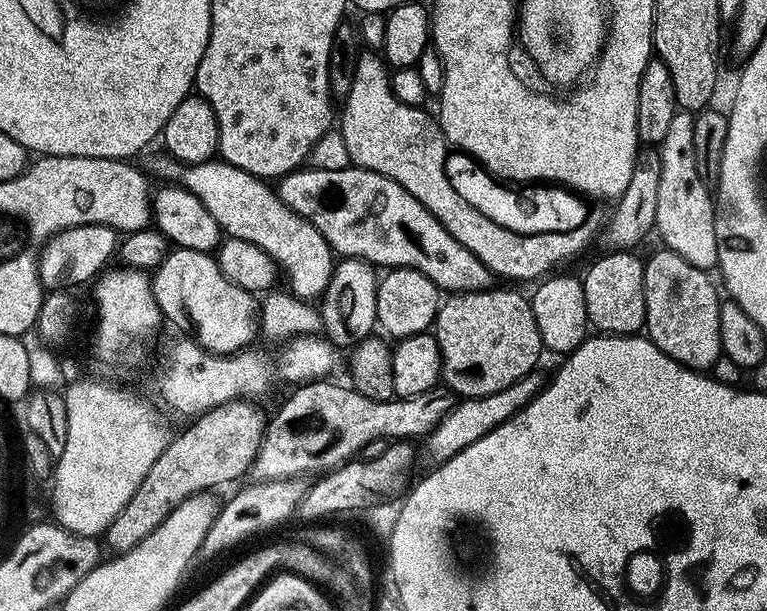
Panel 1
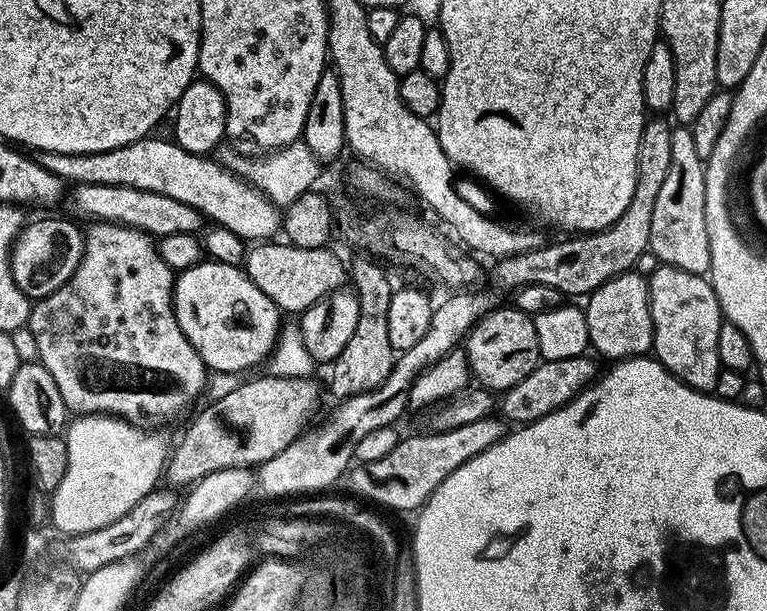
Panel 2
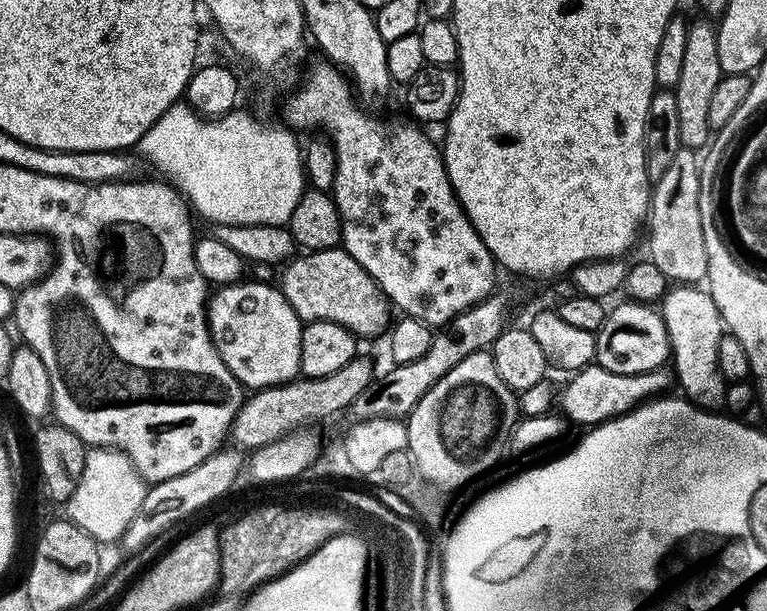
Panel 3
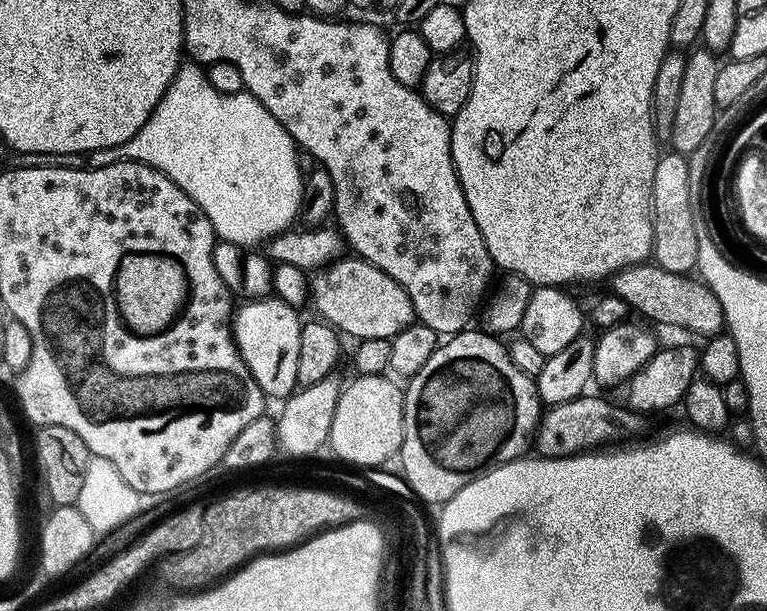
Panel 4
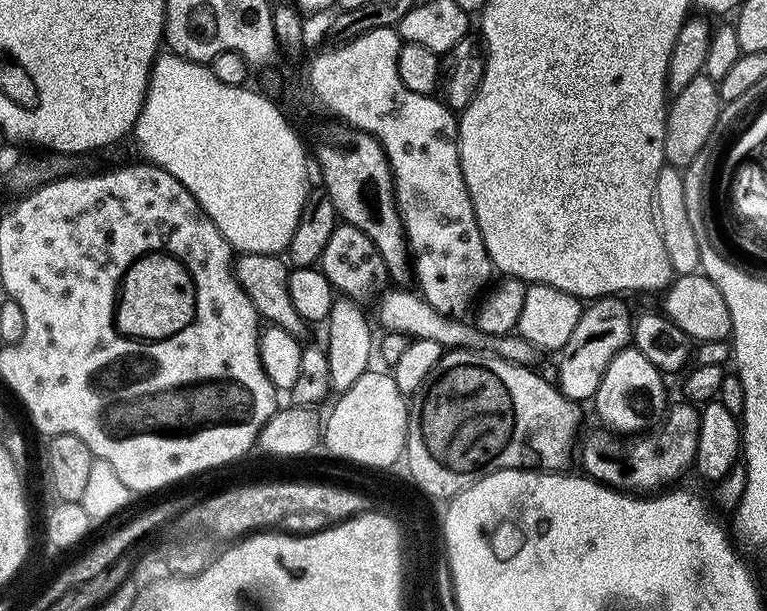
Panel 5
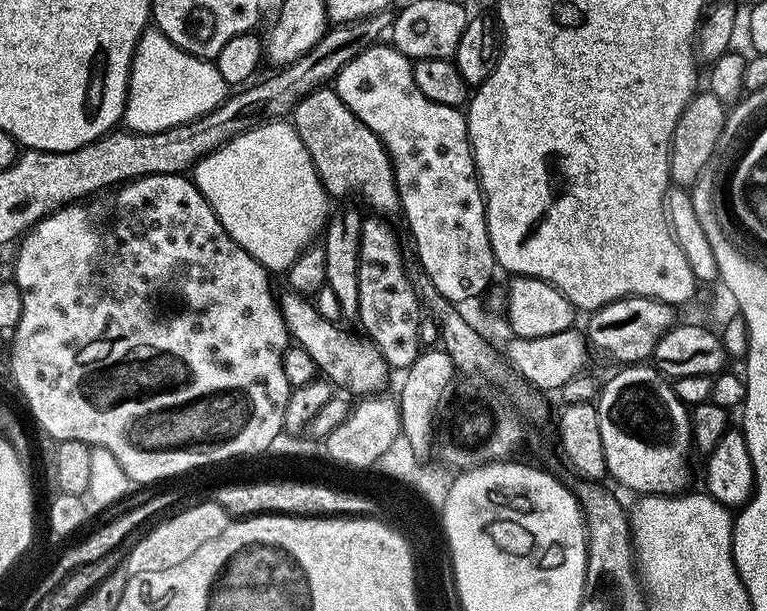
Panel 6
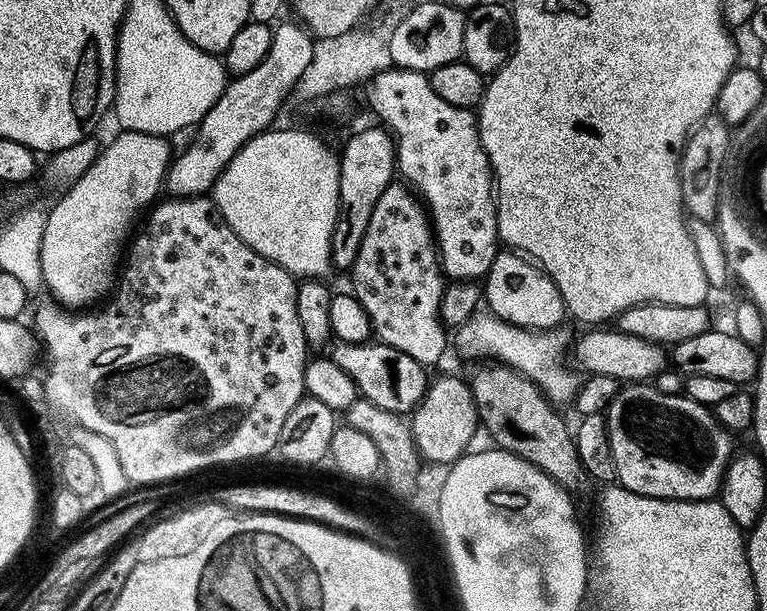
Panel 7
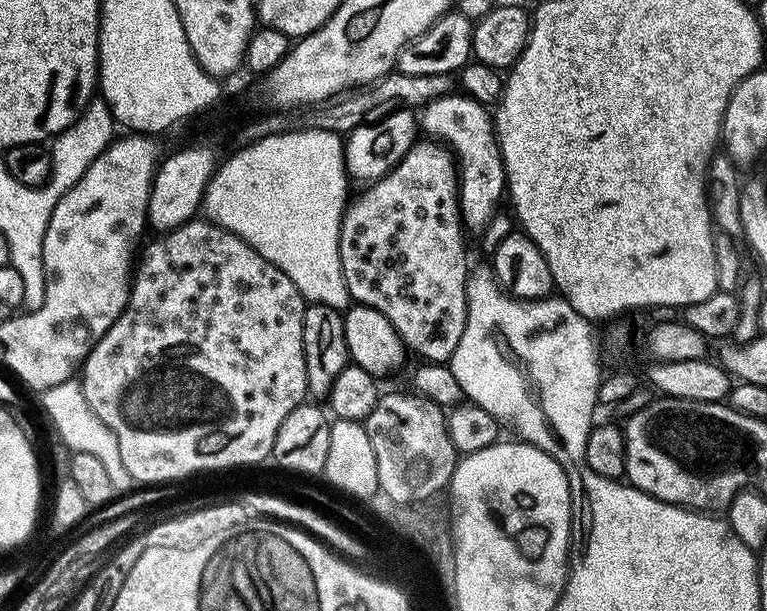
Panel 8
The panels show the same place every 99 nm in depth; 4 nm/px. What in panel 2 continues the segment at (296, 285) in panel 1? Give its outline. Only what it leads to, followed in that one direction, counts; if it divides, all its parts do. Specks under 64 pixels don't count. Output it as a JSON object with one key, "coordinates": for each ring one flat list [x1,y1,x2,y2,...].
{"coordinates":[[149,134,138,142,130,142,126,146,118,146,114,150,105,152,91,152,90,154,66,154,65,152,36,152,34,158,42,170,50,170,59,180,69,185,94,184,96,186,126,186,134,190,146,190,150,194,166,194,166,198,174,198,174,202,182,202,200,212,201,217,208,216,213,225,232,231,245,242,268,242,273,239,275,232,282,228,282,212,267,196,263,196,258,189,249,184,243,176,236,175,231,167,219,164,207,155,199,156,193,152,182,150,175,139,163,140,157,134]]}

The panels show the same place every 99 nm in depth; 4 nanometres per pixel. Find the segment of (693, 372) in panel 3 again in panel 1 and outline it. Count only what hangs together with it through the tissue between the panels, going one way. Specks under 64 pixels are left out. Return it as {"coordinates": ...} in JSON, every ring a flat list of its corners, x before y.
{"coordinates":[[667,250,655,252,651,257,644,260,644,293,646,294,646,318,644,319,644,323,646,325,646,335,649,340,654,342,654,346,658,346,658,350,662,350,667,356,674,358,682,366,697,370,711,369,713,362,722,354,720,350,720,335,718,334,718,310,720,309,722,296,718,288,718,293,716,293,716,288,712,285,712,280,708,276,711,275,705,269,698,266,690,266,690,262,686,262,686,258,682,258,678,254]]}

